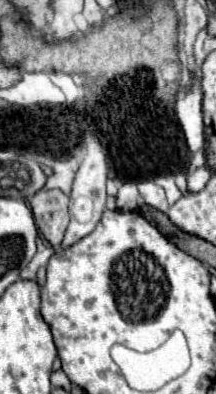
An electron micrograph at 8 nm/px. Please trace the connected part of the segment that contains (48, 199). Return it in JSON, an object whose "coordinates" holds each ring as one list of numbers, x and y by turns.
{"coordinates":[[40,190,30,200,38,230,54,248,60,248,68,228,68,204,70,198,62,190]]}

